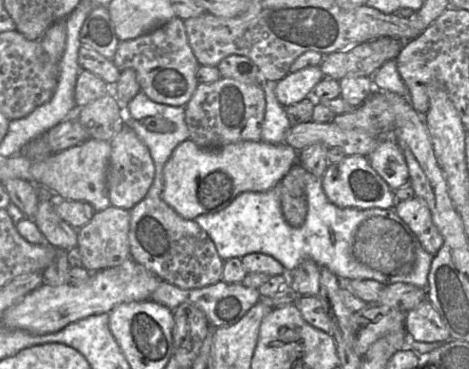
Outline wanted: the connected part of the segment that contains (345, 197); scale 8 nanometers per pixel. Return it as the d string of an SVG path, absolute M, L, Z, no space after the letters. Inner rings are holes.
M346 156L338 163L329 164L322 177L322 188L327 199L339 208L389 209L397 203L394 191L371 167L365 156Z

